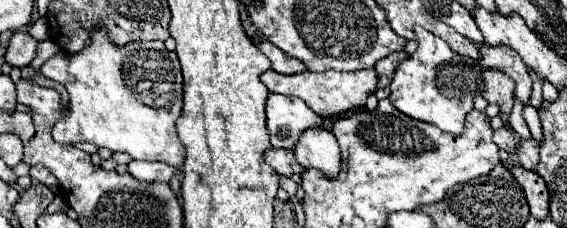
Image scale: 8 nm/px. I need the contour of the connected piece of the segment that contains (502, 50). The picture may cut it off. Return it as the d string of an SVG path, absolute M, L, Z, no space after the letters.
M479 45L479 51L481 51L481 65L483 69L489 69L489 67L497 67L501 69L503 73L507 73L515 83L515 97L523 103L523 105L529 105L529 99L531 99L531 77L529 77L529 71L527 71L527 65L523 65L523 59L509 47L505 45L499 45L499 47L489 47L489 45Z

